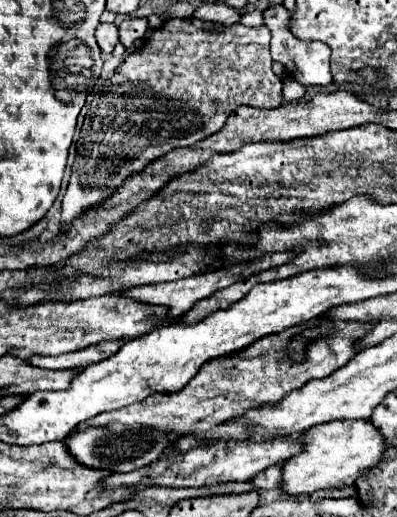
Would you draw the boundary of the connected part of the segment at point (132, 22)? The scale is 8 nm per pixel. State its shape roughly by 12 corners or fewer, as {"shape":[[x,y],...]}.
{"shape":[[124,19],[120,43],[130,49],[144,39],[146,19]]}

